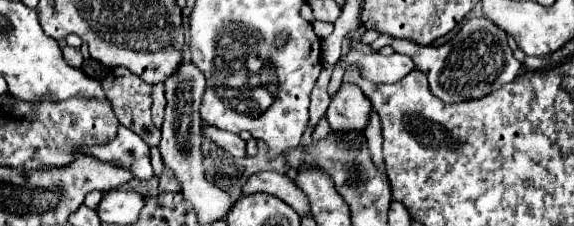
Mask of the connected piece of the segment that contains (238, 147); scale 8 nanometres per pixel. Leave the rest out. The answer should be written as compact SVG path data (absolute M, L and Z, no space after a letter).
M203 125L203 133L213 139L219 147L227 149L233 157L247 157L247 151L245 151L245 141L235 135L235 133L227 133L227 131L221 131L221 129L215 129L211 125Z

